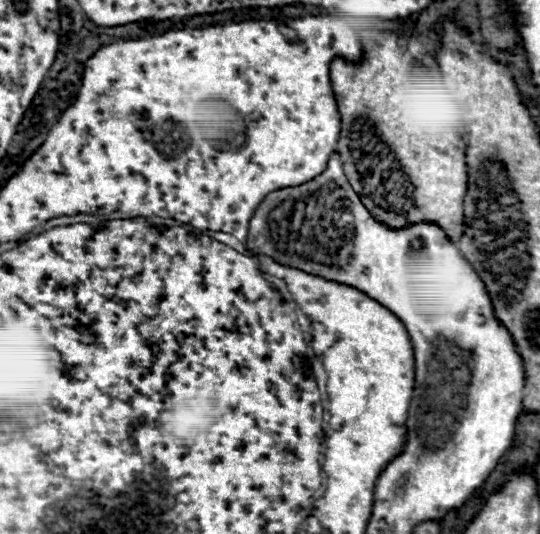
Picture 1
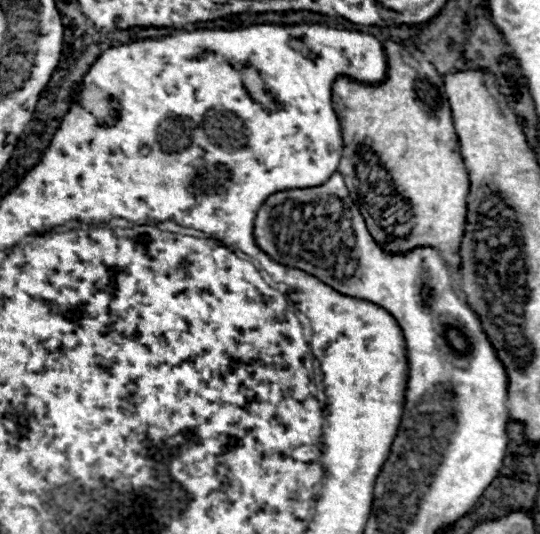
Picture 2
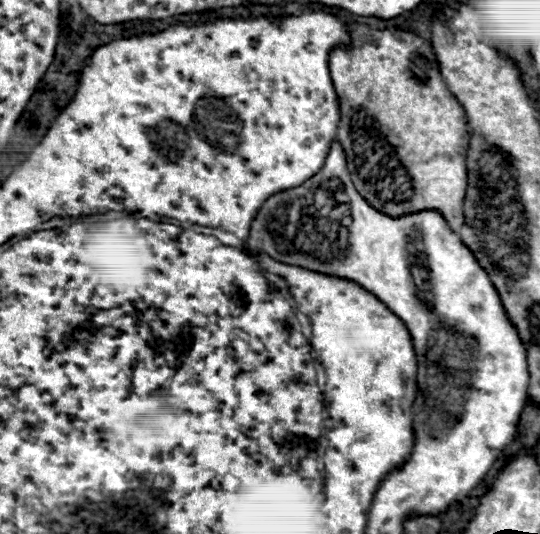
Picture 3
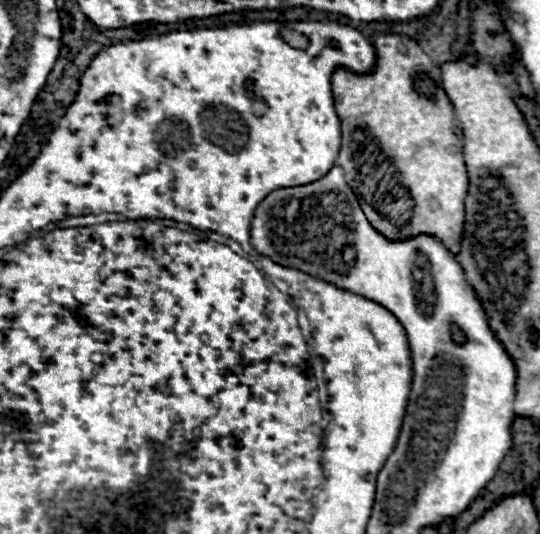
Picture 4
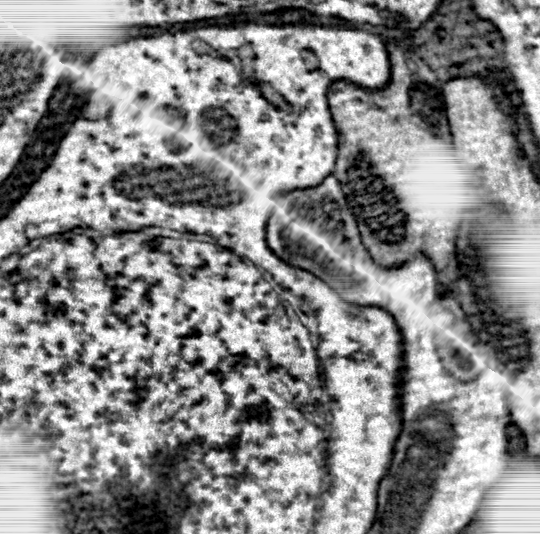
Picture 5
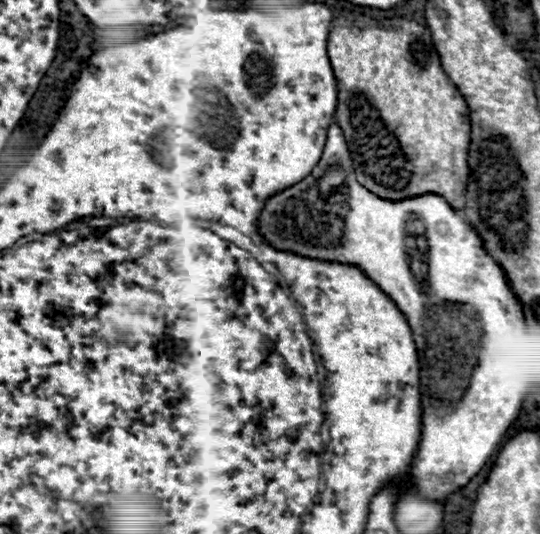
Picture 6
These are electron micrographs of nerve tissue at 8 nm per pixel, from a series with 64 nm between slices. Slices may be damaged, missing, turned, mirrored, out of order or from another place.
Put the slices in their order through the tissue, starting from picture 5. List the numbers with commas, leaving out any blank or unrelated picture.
5, 2, 4, 1, 3, 6

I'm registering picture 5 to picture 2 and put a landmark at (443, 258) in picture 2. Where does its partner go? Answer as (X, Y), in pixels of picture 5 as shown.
(437, 254)

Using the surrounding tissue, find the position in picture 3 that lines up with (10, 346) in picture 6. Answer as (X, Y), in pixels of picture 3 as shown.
(10, 340)

